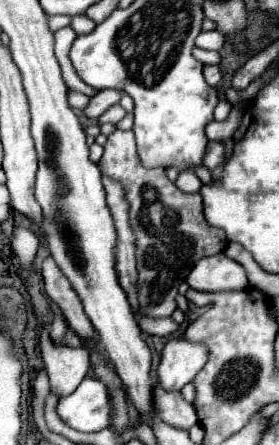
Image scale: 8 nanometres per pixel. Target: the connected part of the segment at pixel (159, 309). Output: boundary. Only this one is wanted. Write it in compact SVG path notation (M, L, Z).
M116 129L108 135L104 155L98 165L108 177L124 185L126 199L130 201L130 225L136 235L138 313L156 319L170 317L176 311L178 285L198 259L226 249L226 233L206 221L200 193L184 193L166 177L164 169L144 169L140 165L132 131Z

